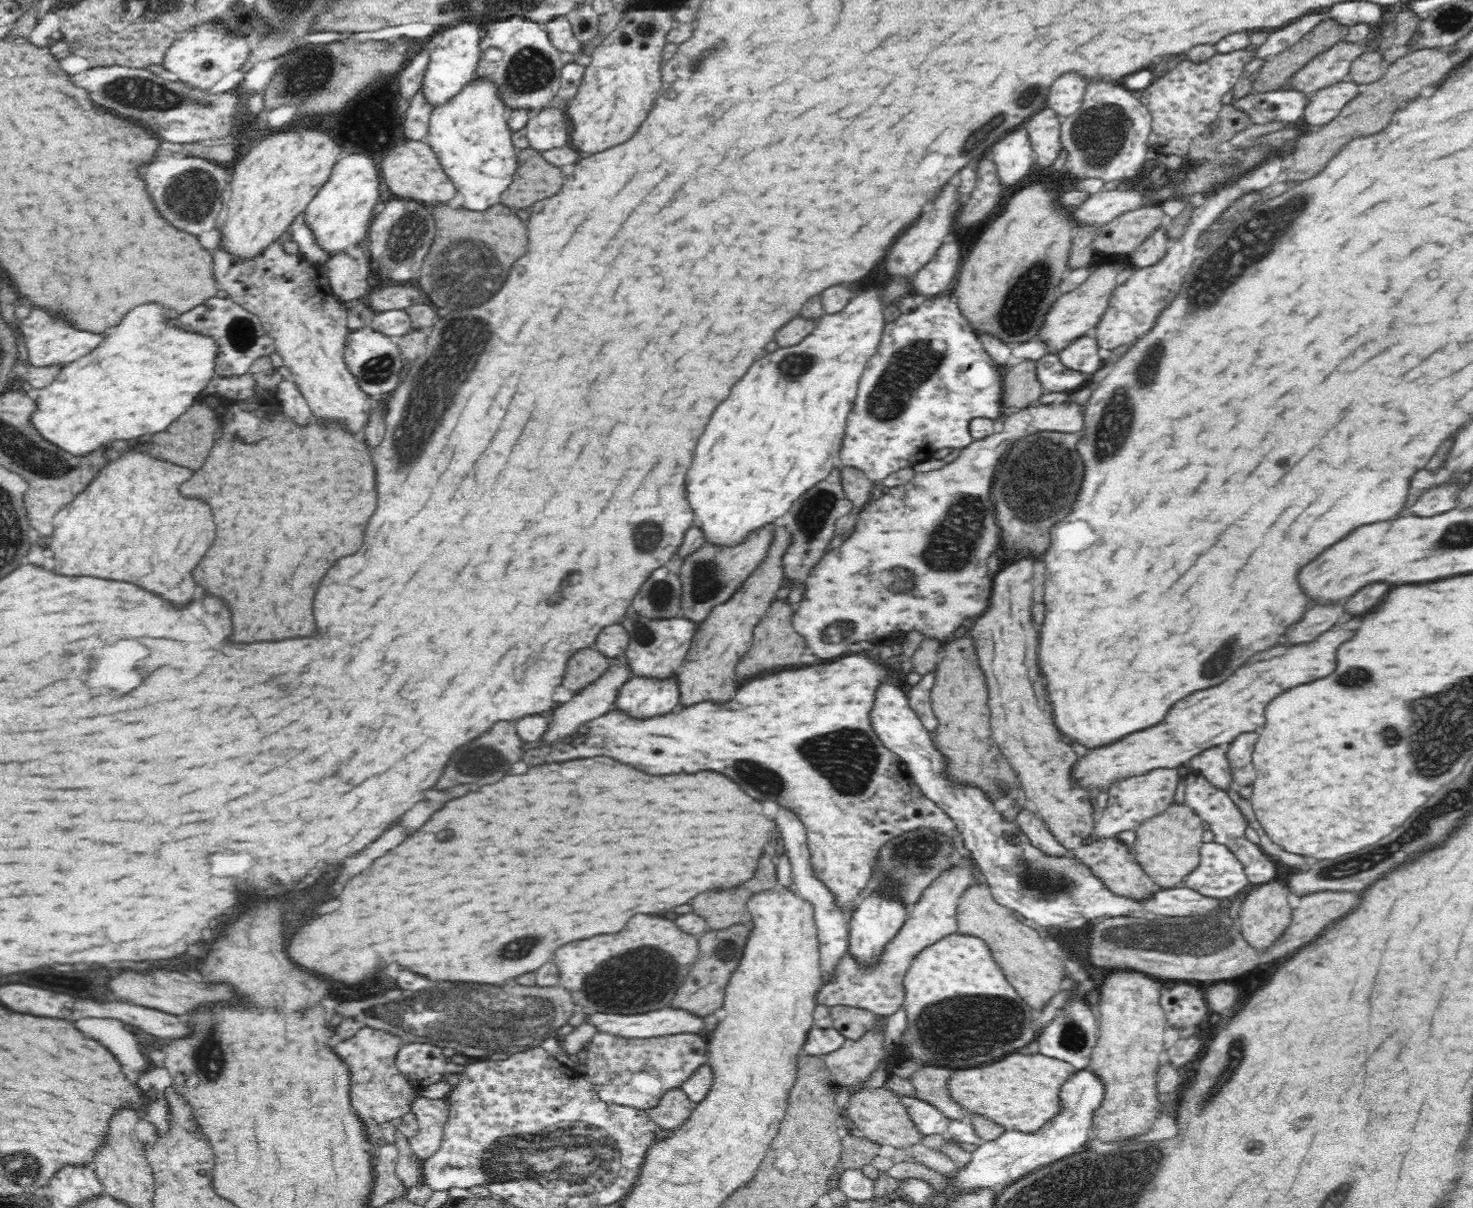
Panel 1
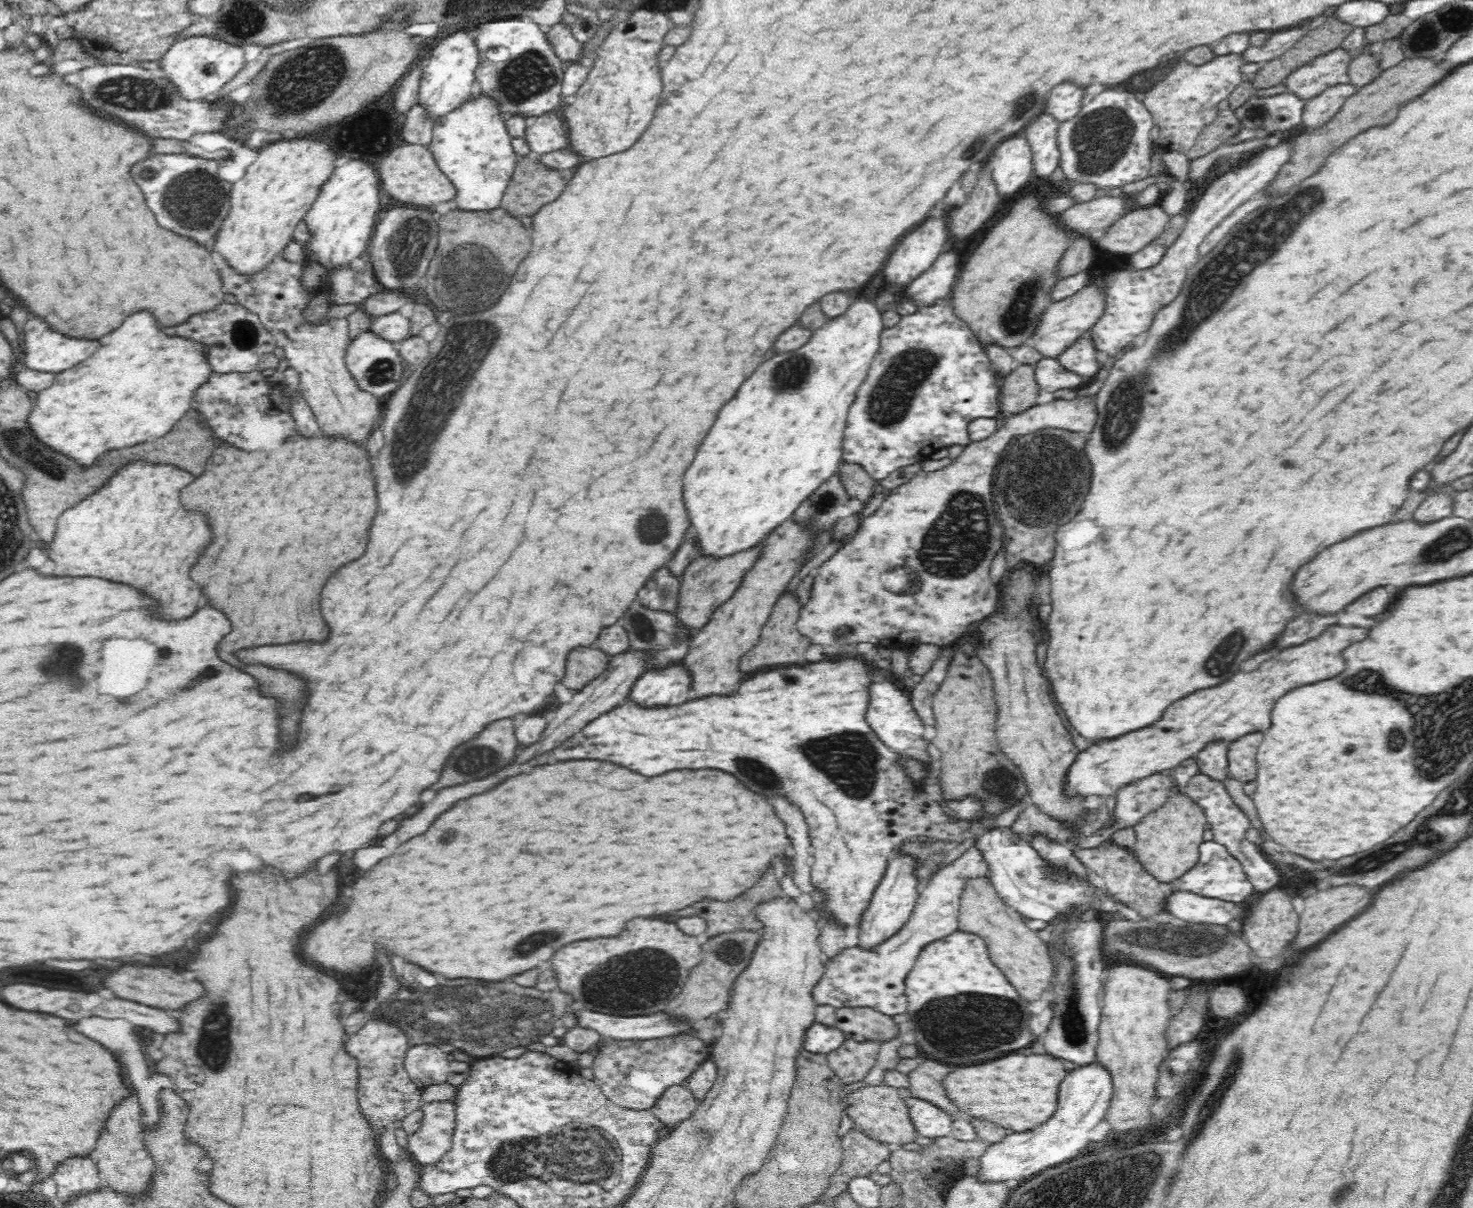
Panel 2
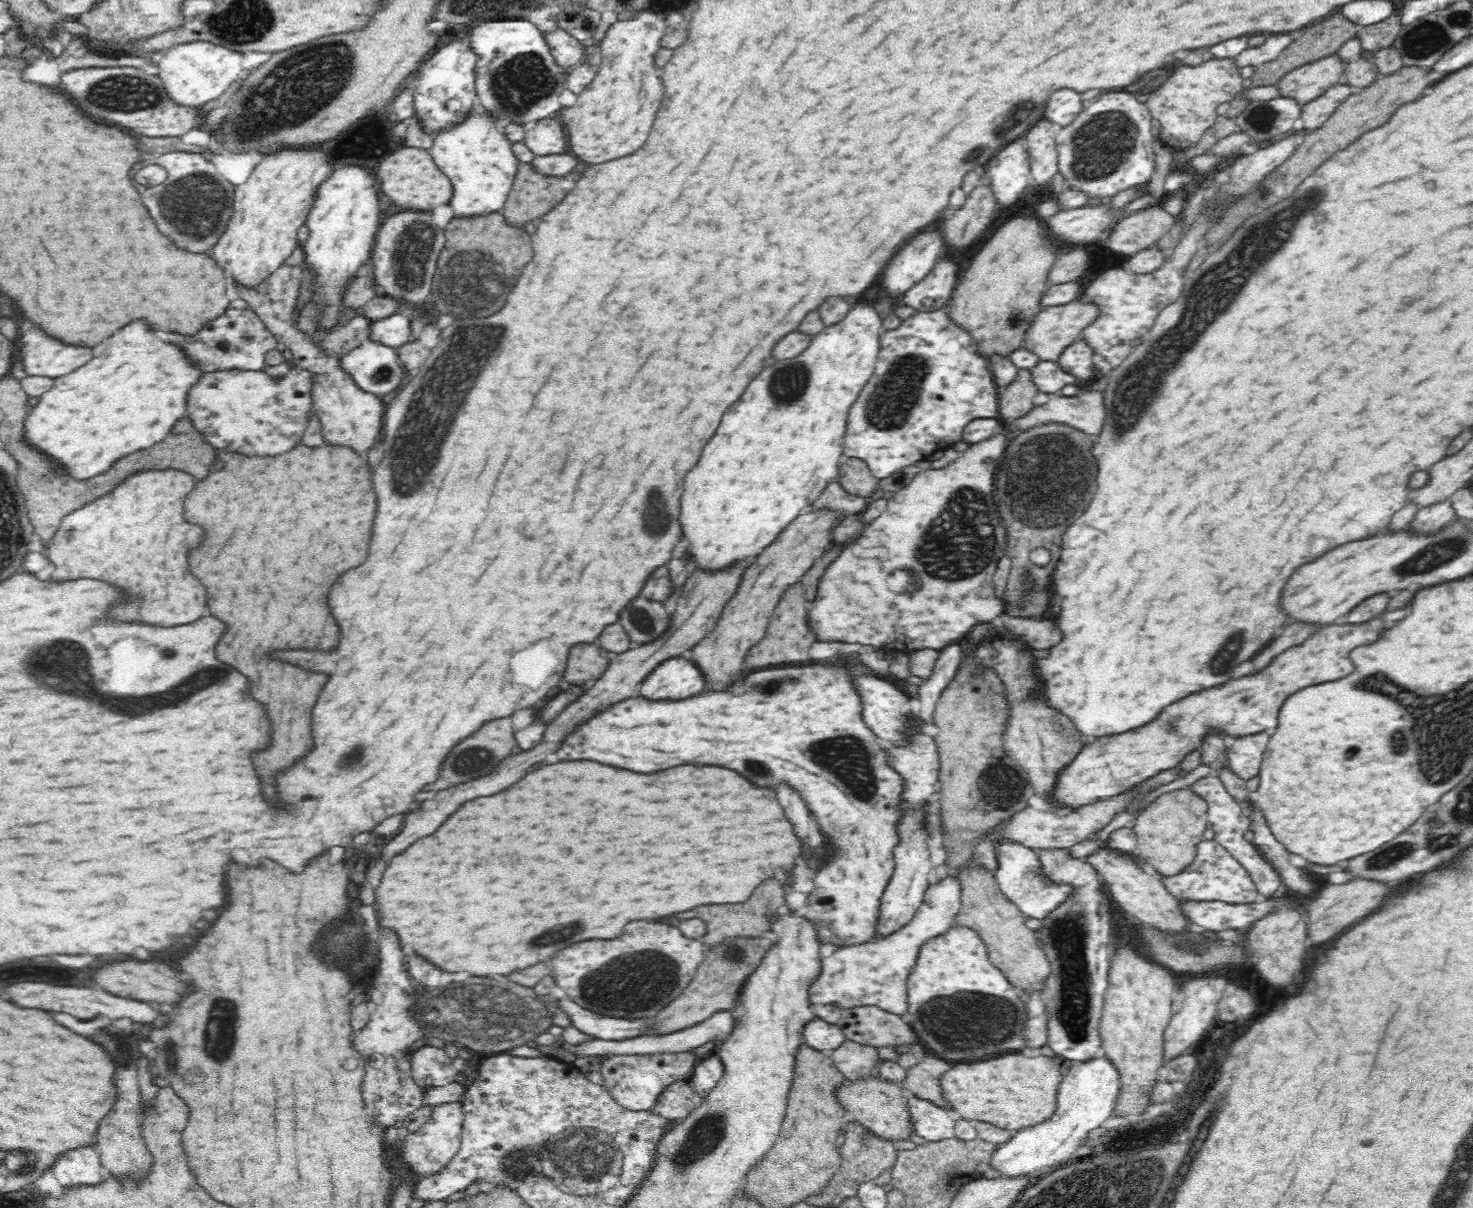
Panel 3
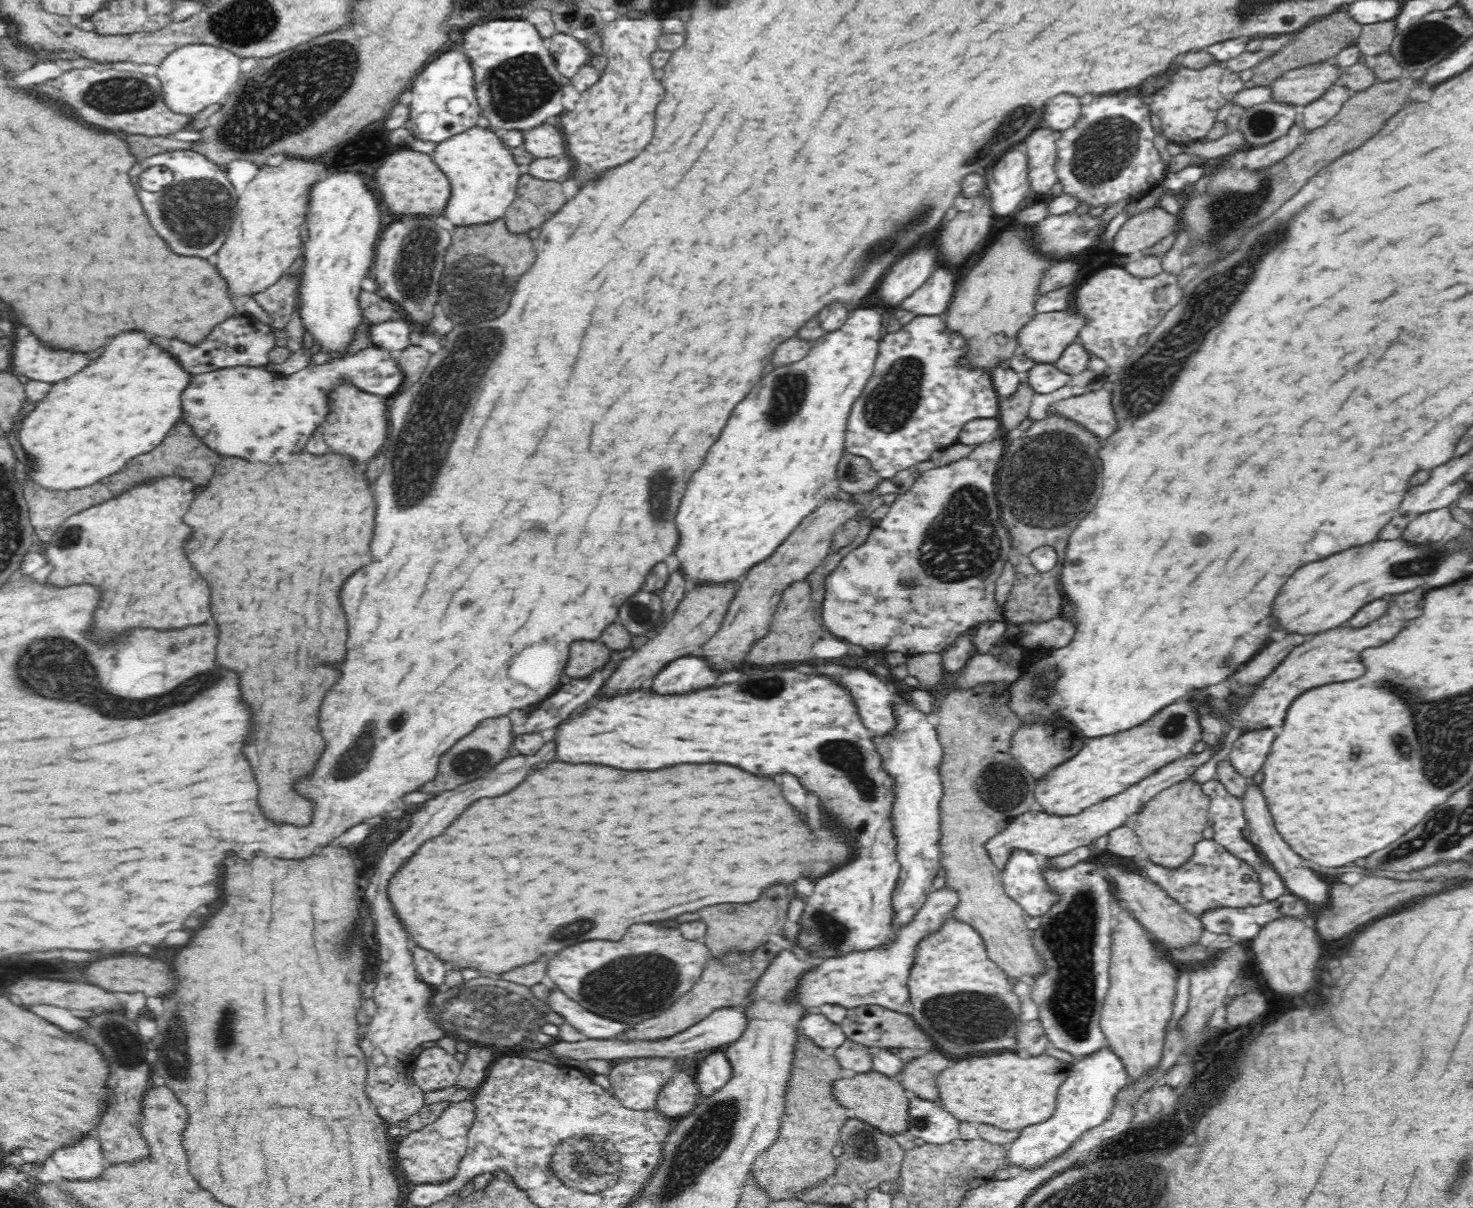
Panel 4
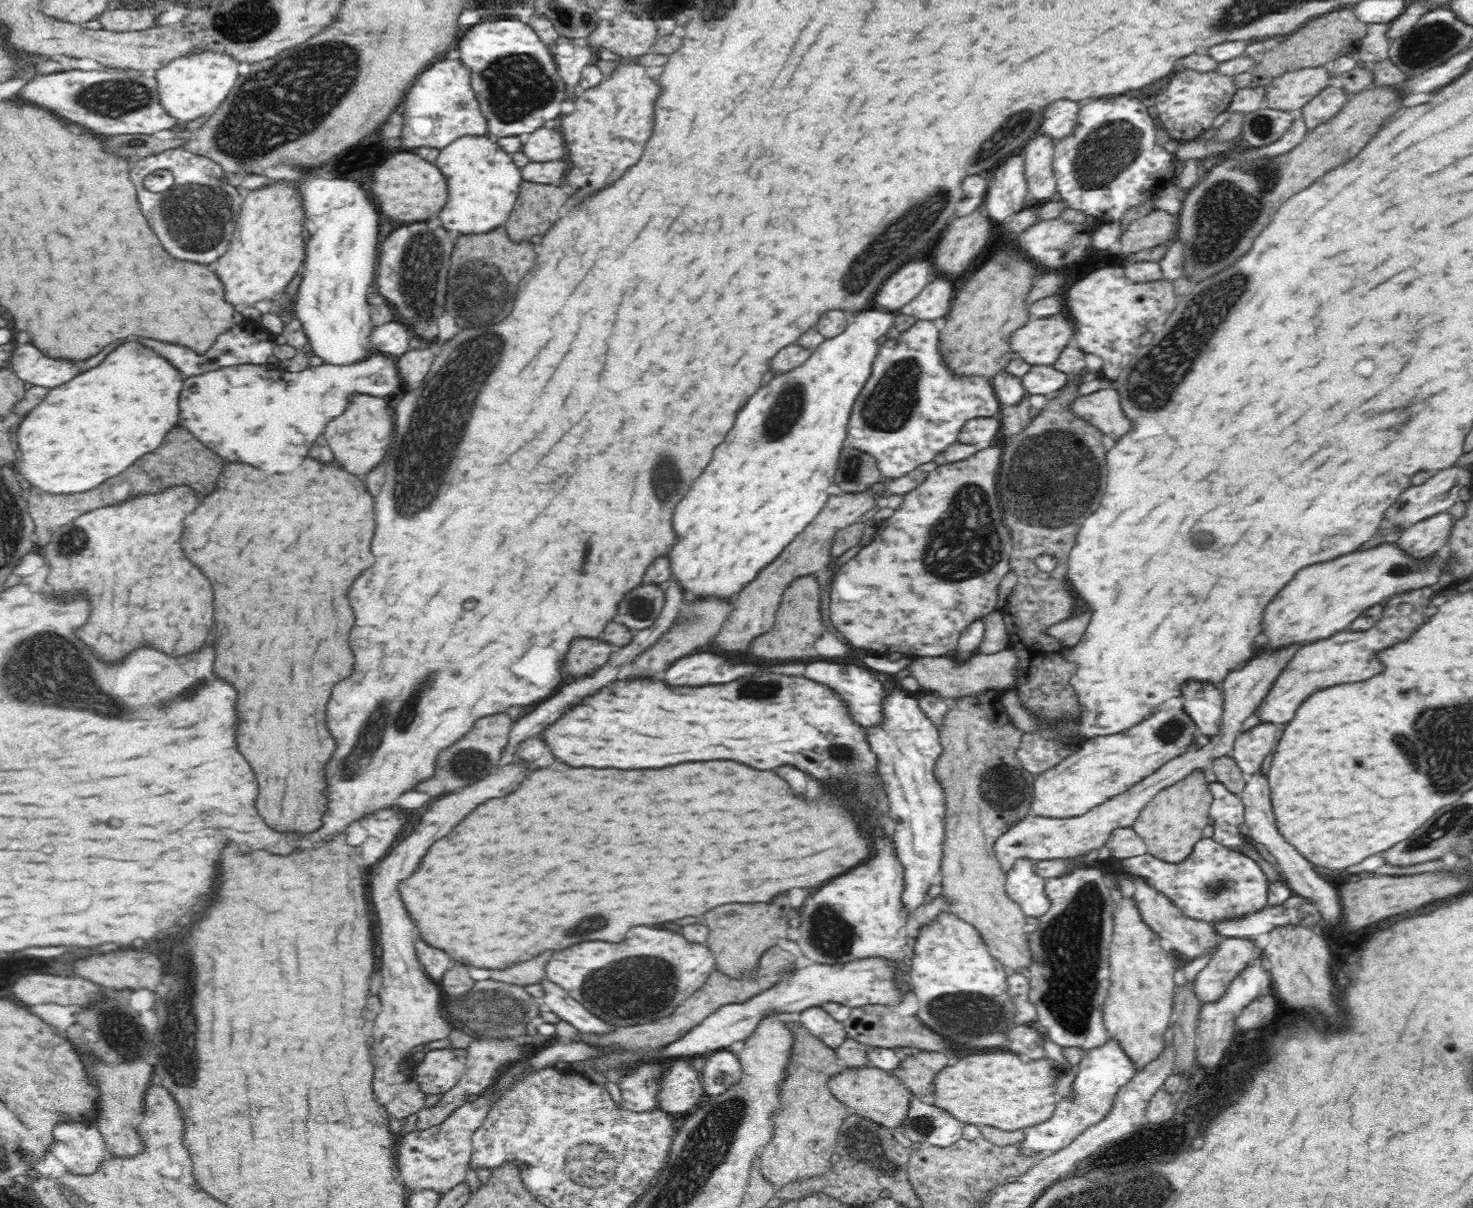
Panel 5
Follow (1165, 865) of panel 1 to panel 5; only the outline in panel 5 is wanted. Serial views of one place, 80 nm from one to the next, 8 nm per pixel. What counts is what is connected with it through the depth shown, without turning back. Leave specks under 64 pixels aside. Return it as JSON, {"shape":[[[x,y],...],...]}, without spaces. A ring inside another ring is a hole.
{"shape":[[[1203,771],[1192,772],[1185,779],[1161,790],[1133,822],[1133,829],[1143,838],[1147,853],[1154,858],[1168,864],[1180,864],[1190,856],[1198,840],[1202,840],[1212,800]]]}

